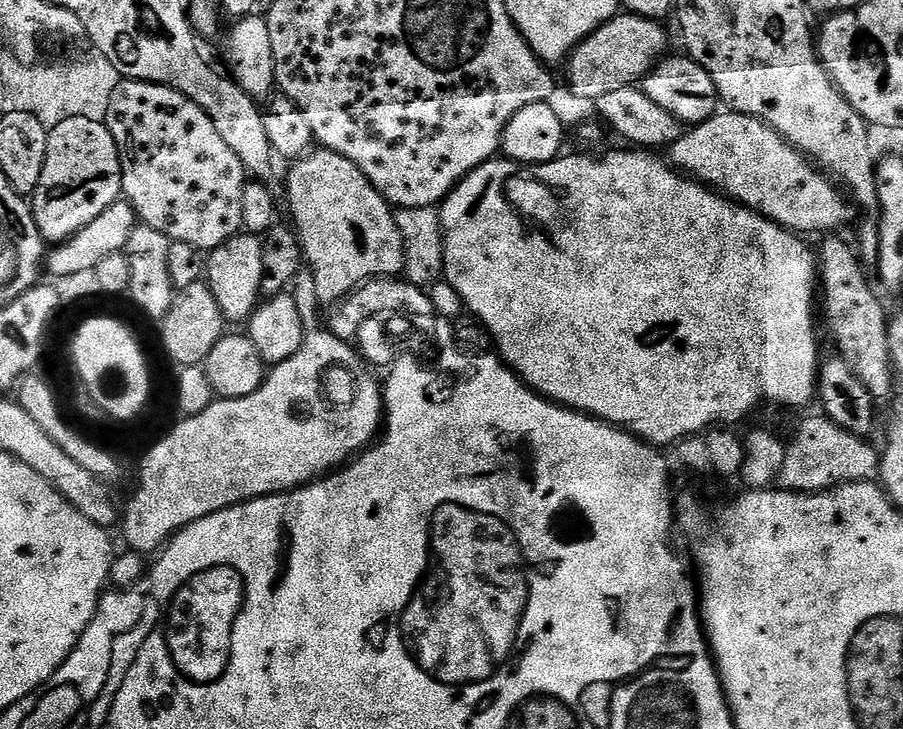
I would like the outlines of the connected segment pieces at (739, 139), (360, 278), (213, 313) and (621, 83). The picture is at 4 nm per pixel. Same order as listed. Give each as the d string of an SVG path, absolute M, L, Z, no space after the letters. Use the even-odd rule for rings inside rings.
M731 110L717 111L716 115L706 122L689 127L684 135L678 138L678 142L672 144L670 155L671 167L683 175L700 181L701 184L727 196L737 204L744 205L752 212L759 212L766 219L790 232L832 234L837 230L844 230L840 228L846 227L852 220L854 208L846 199L845 193L823 172L817 170L803 152L783 140L769 124L764 124L753 116Z
M313 150L301 160L295 161L288 174L286 172L286 205L292 210L291 223L299 237L300 247L304 250L304 260L314 276L321 305L335 306L349 292L368 283L370 280L396 278L404 270L404 243L396 225L393 205L379 192L342 154L327 150Z
M204 280L194 282L194 286L179 289L173 295L172 306L159 328L165 354L180 368L194 368L203 365L210 350L214 350L214 346L218 346L220 339L226 335L224 315L222 310L218 310L218 301Z
M617 14L605 22L594 34L590 34L572 51L566 61L568 68L568 88L580 100L594 102L602 98L602 94L610 94L614 90L631 88L639 85L644 76L655 68L658 61L669 51L668 36L664 33L665 25L658 20L647 20L631 14Z

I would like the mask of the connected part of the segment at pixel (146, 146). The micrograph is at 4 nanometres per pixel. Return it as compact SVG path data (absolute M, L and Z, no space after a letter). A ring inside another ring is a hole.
M124 78L114 94L110 94L104 123L118 146L122 174L120 191L136 211L139 223L166 234L173 242L186 242L186 246L194 246L202 254L211 253L230 238L241 235L246 171L238 154L234 154L218 134L206 110L170 86Z

